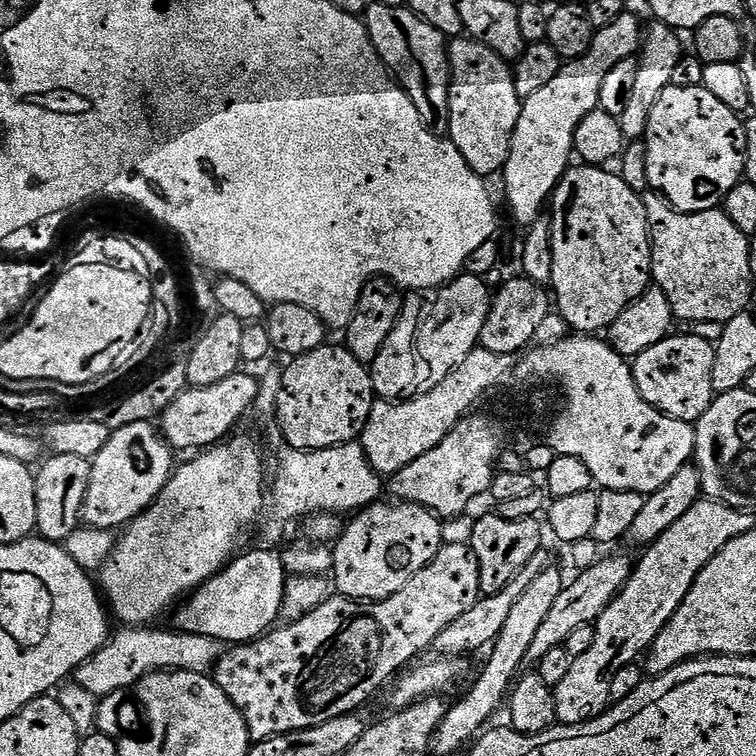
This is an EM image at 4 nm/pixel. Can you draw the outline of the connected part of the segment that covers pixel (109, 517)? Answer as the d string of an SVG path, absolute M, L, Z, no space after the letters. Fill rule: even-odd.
M153 421L134 422L113 431L92 460L90 486L84 499L82 520L89 528L120 530L148 511L174 471L174 449Z

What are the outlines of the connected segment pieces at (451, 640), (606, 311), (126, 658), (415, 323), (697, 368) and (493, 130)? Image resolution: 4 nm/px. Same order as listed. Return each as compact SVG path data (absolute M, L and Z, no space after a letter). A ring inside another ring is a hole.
M541 546L538 554L534 554L534 558L530 558L530 562L526 562L526 566L522 566L522 570L518 570L518 574L514 574L514 579L508 585L502 586L498 594L481 595L480 599L474 602L474 606L466 610L466 614L461 614L455 622L450 622L450 626L446 626L446 630L442 630L438 638L434 638L431 651L437 657L443 658L446 656L467 657L468 652L476 652L479 648L487 649L498 638L498 634L502 634L502 626L510 615L510 609L520 601L524 591L529 588L530 582L534 582L534 578L538 578L538 574L542 574L542 570L546 570L552 563L548 548Z
M577 166L569 167L564 173L564 177L560 179L559 186L552 193L550 201L550 219L552 221L552 241L554 242L554 278L550 285L551 291L554 293L554 304L558 307L558 314L567 322L569 329L576 334L600 334L603 333L614 322L614 318L618 318L618 314L622 314L622 310L626 310L626 306L630 302L637 300L644 291L650 286L652 280L652 242L648 231L648 215L644 209L644 202L641 193L630 190L630 186L626 186L626 182L615 171L609 170L604 166Z
M124 626L120 633L113 635L92 655L82 666L78 666L74 673L77 680L90 695L95 698L103 698L115 692L127 693L128 688L135 689L140 681L147 678L149 672L202 672L211 673L216 667L217 660L222 655L222 645L219 640L206 638L206 634L190 634L189 632L178 632L160 626Z
M461 273L437 291L430 312L424 315L424 296L409 293L400 318L371 365L372 389L379 399L412 399L436 388L479 345L482 328L492 308L493 293L480 276Z
M670 334L662 342L658 342L658 346L650 346L650 350L635 357L632 373L646 402L650 402L670 418L695 422L702 418L702 414L706 414L714 399L712 375L716 349L711 339L676 335Z
M456 38L448 45L448 73L452 75L452 85L447 139L458 146L458 154L470 162L470 170L478 175L491 178L495 172L503 173L522 103L518 90L514 90L509 61L482 42Z

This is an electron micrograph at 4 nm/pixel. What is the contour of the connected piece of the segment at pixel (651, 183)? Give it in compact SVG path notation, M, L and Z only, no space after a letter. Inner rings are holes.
M672 83L662 90L643 134L648 186L678 212L720 208L726 194L744 180L745 121L730 106L718 102L704 87L683 88Z

